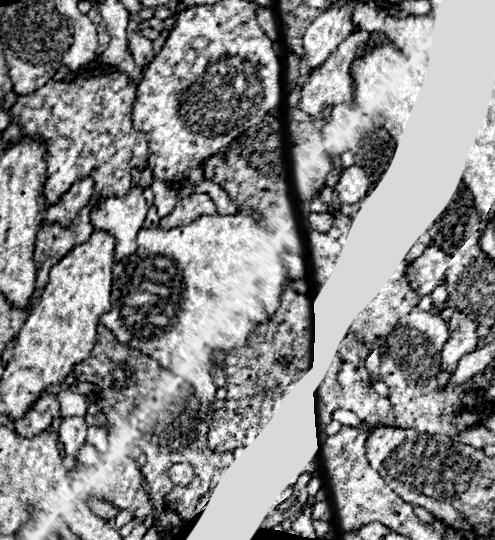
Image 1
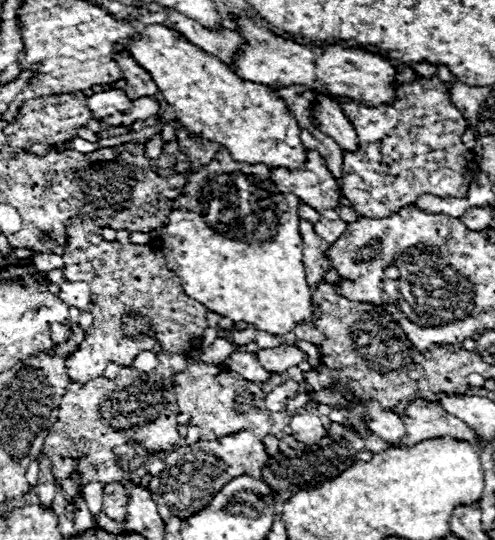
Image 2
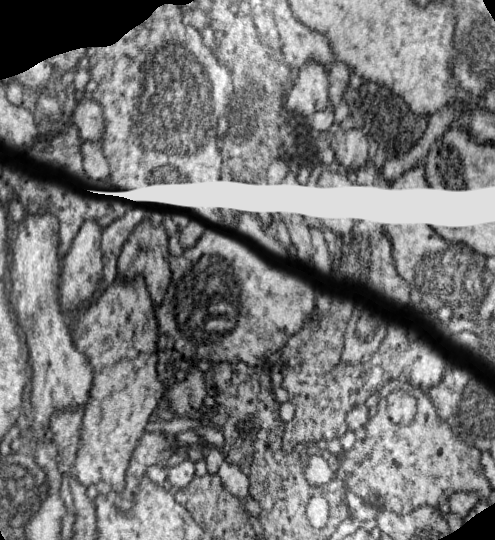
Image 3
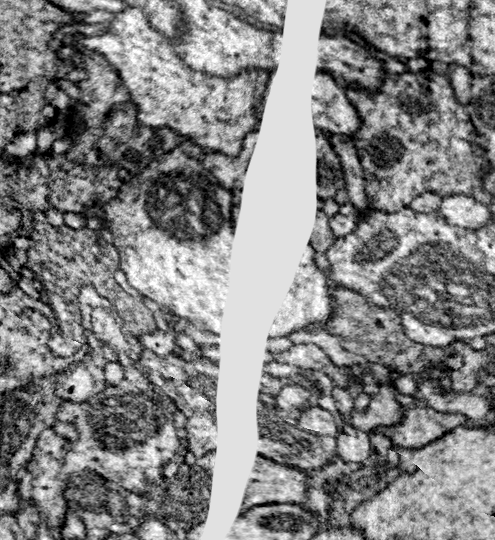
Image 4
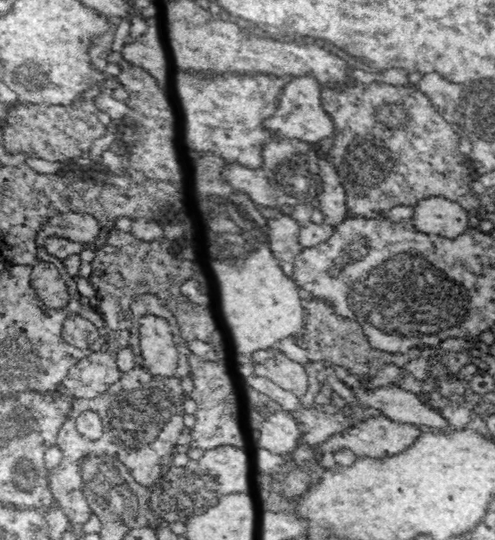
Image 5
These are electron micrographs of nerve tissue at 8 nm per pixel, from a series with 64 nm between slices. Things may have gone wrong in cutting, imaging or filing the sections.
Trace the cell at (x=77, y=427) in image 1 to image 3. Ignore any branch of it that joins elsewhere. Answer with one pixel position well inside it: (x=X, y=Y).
(x=179, y=475)

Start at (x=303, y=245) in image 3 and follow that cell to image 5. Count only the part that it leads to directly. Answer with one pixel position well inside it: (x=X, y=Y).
(x=289, y=376)

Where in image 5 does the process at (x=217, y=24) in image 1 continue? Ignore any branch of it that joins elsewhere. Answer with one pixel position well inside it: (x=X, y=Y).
(x=415, y=290)

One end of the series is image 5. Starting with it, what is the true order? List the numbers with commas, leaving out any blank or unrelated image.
5, 4, 3, 2, 1

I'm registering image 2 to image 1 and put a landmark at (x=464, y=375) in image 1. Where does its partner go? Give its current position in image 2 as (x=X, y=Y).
(x=111, y=450)

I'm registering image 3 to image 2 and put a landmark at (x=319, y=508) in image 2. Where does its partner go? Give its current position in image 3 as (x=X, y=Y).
(x=419, y=78)

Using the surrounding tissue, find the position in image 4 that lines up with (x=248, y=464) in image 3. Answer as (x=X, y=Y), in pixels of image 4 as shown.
(x=26, y=159)

